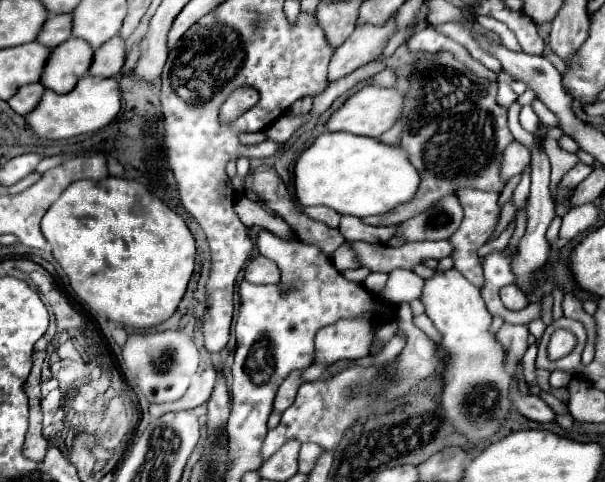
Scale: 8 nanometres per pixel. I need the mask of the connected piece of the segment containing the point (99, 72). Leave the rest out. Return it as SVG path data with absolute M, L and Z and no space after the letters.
M116 35L94 51L88 75L102 77L102 79L114 77L120 73L122 65L124 65L124 41Z

